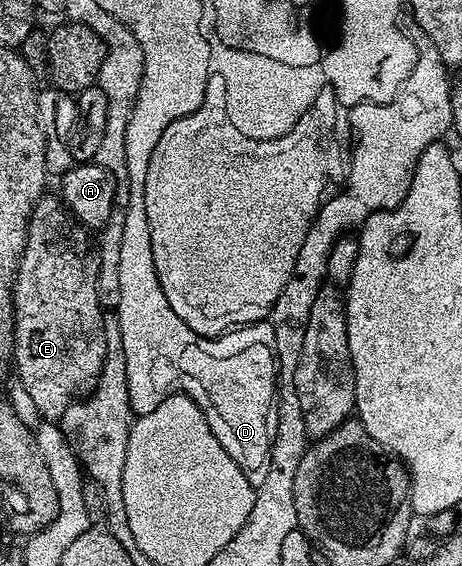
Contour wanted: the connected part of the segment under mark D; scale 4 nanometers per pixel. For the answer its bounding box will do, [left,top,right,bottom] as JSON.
[179,323,279,473]

